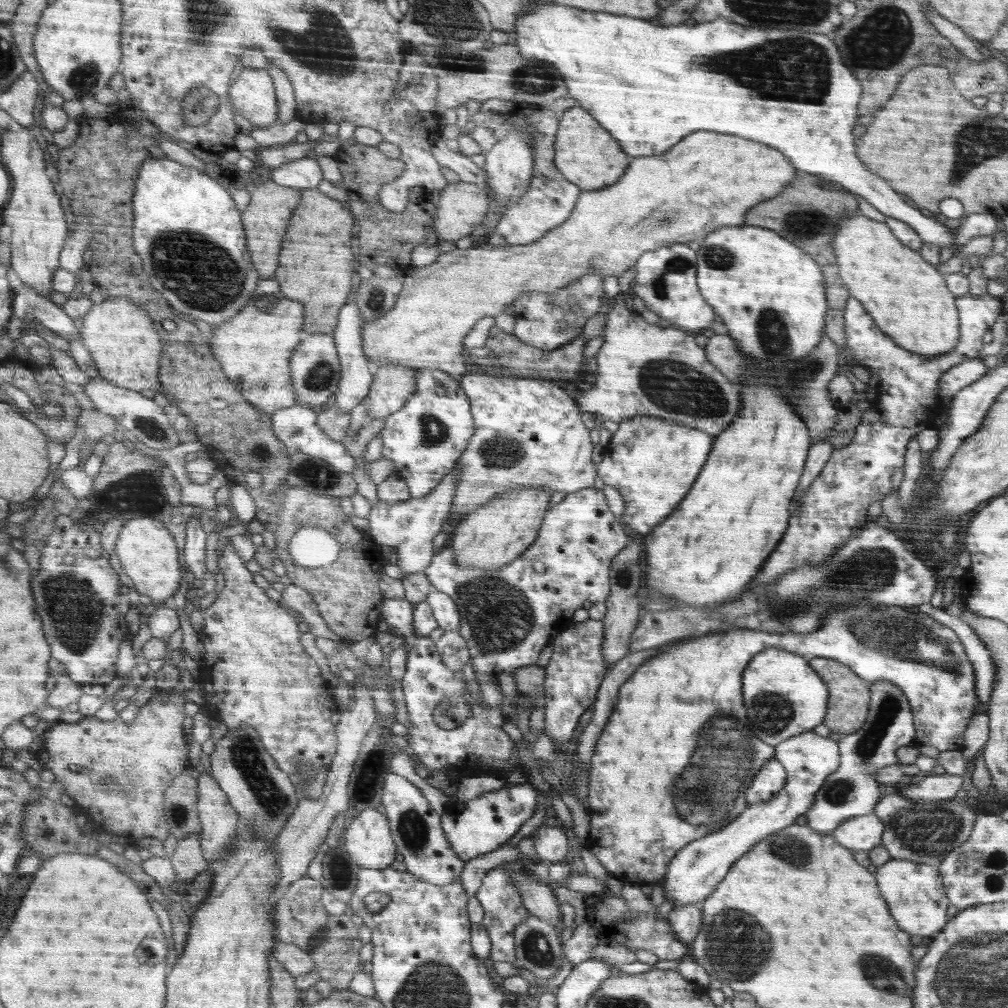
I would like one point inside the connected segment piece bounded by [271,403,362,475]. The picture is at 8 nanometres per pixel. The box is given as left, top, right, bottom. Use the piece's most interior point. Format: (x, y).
(296, 427)

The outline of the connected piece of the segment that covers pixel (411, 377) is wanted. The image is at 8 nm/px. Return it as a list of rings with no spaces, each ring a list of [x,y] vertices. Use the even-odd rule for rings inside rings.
[[[384,363],[373,370],[373,381],[365,398],[367,421],[398,412],[416,392],[417,368]]]

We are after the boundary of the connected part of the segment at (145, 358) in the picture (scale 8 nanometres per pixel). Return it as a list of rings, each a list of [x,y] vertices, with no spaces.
[[[126,296],[110,298],[83,318],[83,343],[92,351],[103,378],[118,386],[143,392],[160,387],[164,344],[147,308]]]

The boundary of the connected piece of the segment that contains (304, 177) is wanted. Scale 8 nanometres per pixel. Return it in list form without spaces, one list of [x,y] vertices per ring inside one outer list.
[[[306,156],[289,162],[287,165],[283,165],[280,171],[270,172],[267,179],[298,190],[316,189],[323,179],[322,169],[316,158]]]

